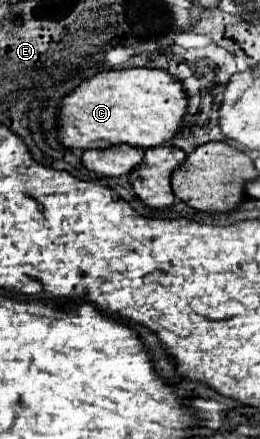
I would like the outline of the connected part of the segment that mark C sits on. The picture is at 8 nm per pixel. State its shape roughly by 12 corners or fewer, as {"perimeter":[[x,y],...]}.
{"perimeter":[[103,71],[63,97],[69,149],[165,145],[187,95],[167,71]]}

